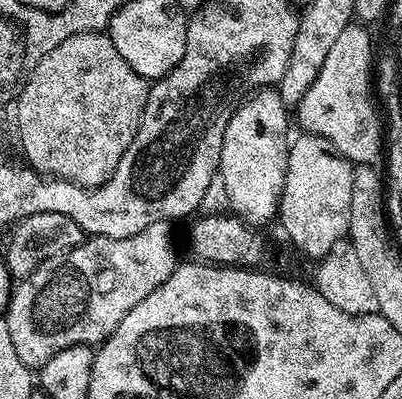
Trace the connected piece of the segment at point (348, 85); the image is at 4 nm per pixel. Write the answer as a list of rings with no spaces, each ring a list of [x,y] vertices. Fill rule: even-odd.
[[[351,22],[348,27],[332,42],[324,66],[308,94],[296,106],[298,124],[303,133],[319,136],[330,143],[334,151],[345,160],[357,166],[359,164],[377,165],[384,152],[384,124],[378,121],[378,112],[374,109],[374,96],[370,93],[372,69],[376,64],[376,53],[370,45],[369,27],[358,22]]]

